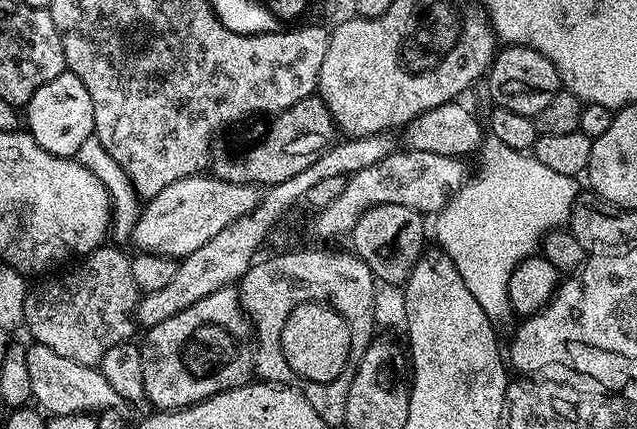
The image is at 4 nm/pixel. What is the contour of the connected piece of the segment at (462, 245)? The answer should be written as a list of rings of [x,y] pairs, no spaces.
[[[493,137],[483,138],[480,148],[480,156],[482,155],[482,172],[478,176],[467,178],[465,185],[453,195],[448,202],[442,206],[441,211],[437,212],[436,219],[438,224],[433,224],[432,231],[438,234],[437,246],[449,257],[456,265],[456,273],[460,273],[460,277],[464,277],[464,285],[468,289],[468,293],[472,293],[472,297],[476,297],[476,301],[480,301],[480,309],[484,309],[484,313],[489,315],[491,320],[498,321],[502,314],[510,311],[510,302],[508,301],[508,277],[512,273],[512,269],[516,269],[516,265],[520,261],[524,261],[530,255],[535,254],[539,250],[542,238],[549,231],[559,230],[563,225],[570,222],[570,210],[576,201],[576,197],[580,193],[579,180],[573,175],[565,175],[564,173],[556,173],[553,169],[544,169],[544,165],[540,165],[540,161],[534,159],[533,154],[523,153],[516,149],[508,149],[508,145],[504,145],[504,141]]]

